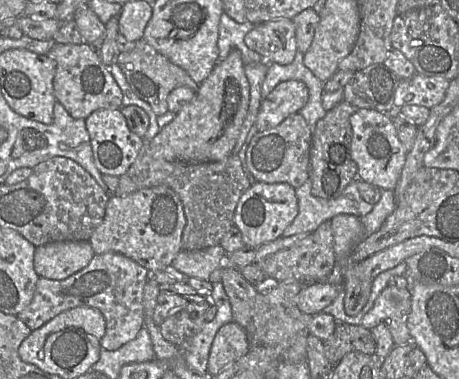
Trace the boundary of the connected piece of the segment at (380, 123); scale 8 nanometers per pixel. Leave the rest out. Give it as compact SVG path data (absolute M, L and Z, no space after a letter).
M357 109L350 117L352 127L351 156L358 166L358 178L381 190L394 190L405 164L407 152L389 113Z

